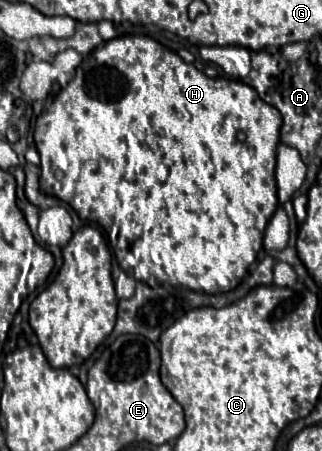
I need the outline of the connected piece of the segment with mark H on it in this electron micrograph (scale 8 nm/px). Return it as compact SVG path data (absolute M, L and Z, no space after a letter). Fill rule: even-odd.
M126 35L104 42L96 50L92 50L82 64L76 68L74 78L66 88L60 90L58 98L38 116L34 128L34 142L40 154L40 170L42 170L42 190L46 194L58 196L68 202L82 220L98 222L108 234L110 248L126 274L133 274L137 281L150 287L159 284L180 284L190 290L206 294L230 292L248 276L250 266L254 264L258 252L262 250L264 228L270 222L272 214L278 208L276 196L276 146L280 142L280 126L282 116L276 108L260 100L258 92L238 80L228 78L208 78L204 72L196 70L194 64L186 64L176 52L166 48L156 40L144 35ZM56 172L64 172L64 178L58 180Z

